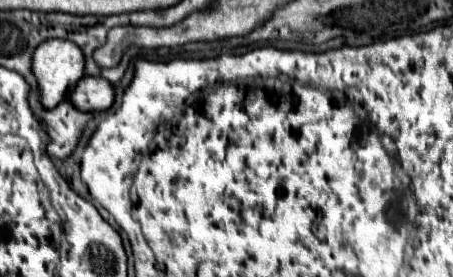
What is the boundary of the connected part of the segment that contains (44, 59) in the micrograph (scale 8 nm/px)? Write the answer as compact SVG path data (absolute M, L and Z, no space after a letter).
M49 39L41 43L33 55L33 73L41 87L41 103L45 107L55 107L57 103L69 99L81 77L85 77L85 55L73 41Z

